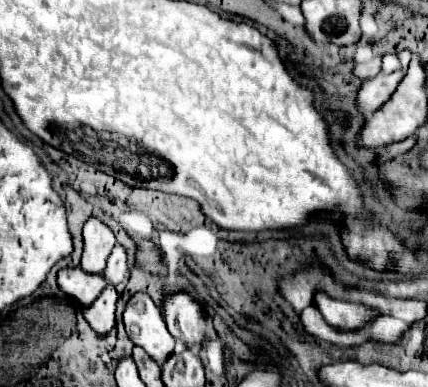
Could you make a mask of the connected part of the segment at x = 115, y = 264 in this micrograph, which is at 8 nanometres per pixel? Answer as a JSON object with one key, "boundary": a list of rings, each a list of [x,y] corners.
{"boundary":[[[115,245],[109,261],[107,261],[107,269],[103,271],[103,277],[107,277],[107,283],[115,285],[115,289],[119,289],[119,293],[123,293],[123,289],[127,287],[129,281],[129,265],[127,265],[127,251],[121,245]]]}

